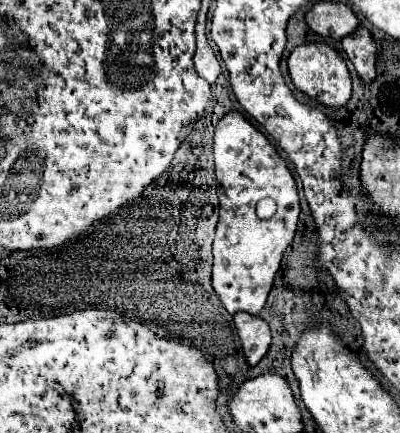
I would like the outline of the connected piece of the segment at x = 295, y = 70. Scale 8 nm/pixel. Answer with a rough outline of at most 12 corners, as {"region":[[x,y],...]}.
{"region":[[326,43],[288,57],[294,87],[338,109],[350,99],[346,63]]}

